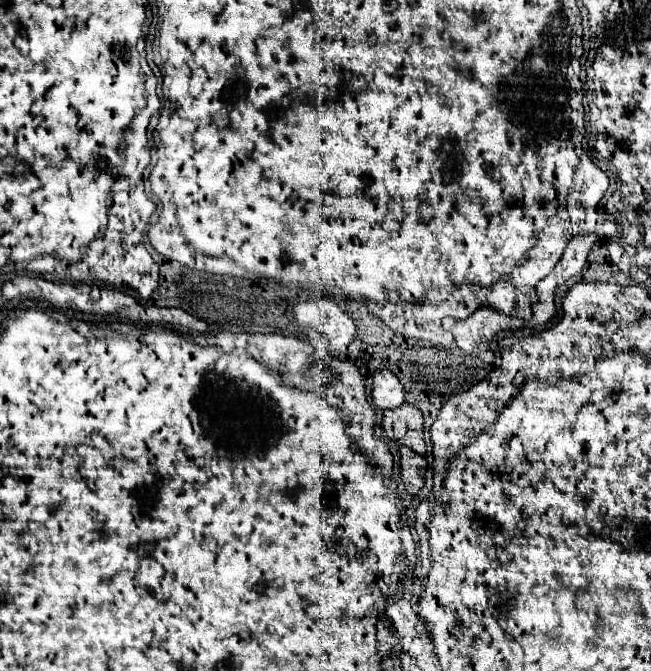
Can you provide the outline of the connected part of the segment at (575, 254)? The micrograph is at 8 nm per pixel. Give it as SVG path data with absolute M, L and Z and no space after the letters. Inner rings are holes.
M583 234L583 236L575 236L567 244L565 254L563 254L561 262L555 268L555 276L557 276L559 284L563 284L565 280L569 280L577 272L581 272L581 268L587 262L587 256L589 256L589 252L593 248L593 242L595 242L593 234Z

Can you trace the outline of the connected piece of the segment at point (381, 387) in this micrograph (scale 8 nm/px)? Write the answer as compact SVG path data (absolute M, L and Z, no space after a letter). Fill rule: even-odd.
M383 368L373 376L373 406L379 410L389 410L389 408L397 408L405 402L405 392L403 386L399 382L399 378Z

